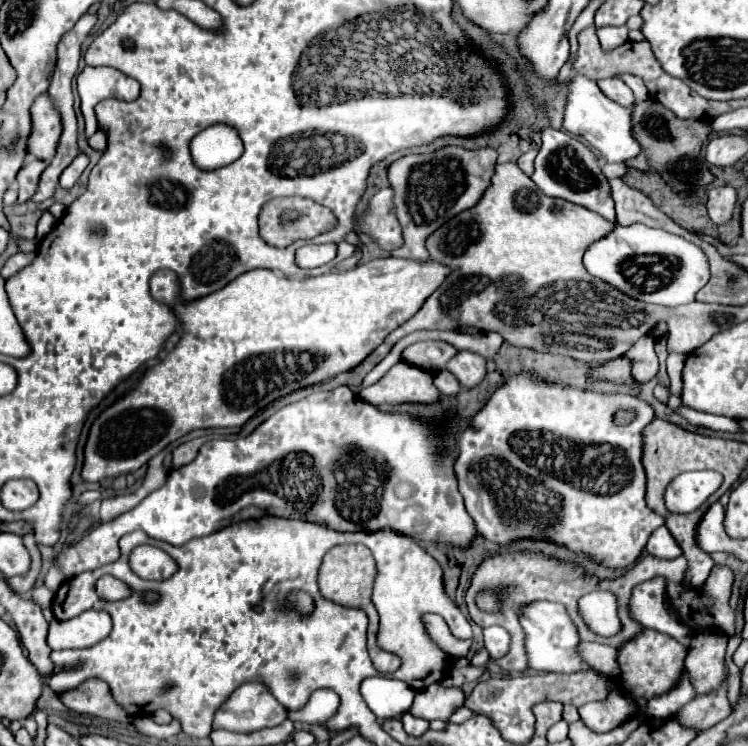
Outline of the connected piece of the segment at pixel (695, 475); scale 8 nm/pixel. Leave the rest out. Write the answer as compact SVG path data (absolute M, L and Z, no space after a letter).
M712 470L680 474L666 488L666 508L670 512L692 512L699 508L722 483L722 475Z

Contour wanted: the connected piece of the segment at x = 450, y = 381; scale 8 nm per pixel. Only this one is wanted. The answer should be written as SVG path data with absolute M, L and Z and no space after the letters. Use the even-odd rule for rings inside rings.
M442 370L442 372L434 374L434 386L442 392L442 396L456 396L462 390L458 378L448 370Z

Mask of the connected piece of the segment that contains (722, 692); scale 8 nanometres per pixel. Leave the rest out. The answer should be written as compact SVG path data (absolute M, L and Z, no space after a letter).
M724 680L718 690L696 696L690 704L686 704L686 708L676 712L674 718L678 718L686 726L706 730L716 722L724 720L730 712L732 708L728 700L728 680Z

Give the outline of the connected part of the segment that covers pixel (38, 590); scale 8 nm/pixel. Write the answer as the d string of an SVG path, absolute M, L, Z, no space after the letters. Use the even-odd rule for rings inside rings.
M36 586L36 588L30 592L30 600L32 600L34 604L38 604L42 610L50 608L52 598L54 598L54 592L48 590L46 586Z

